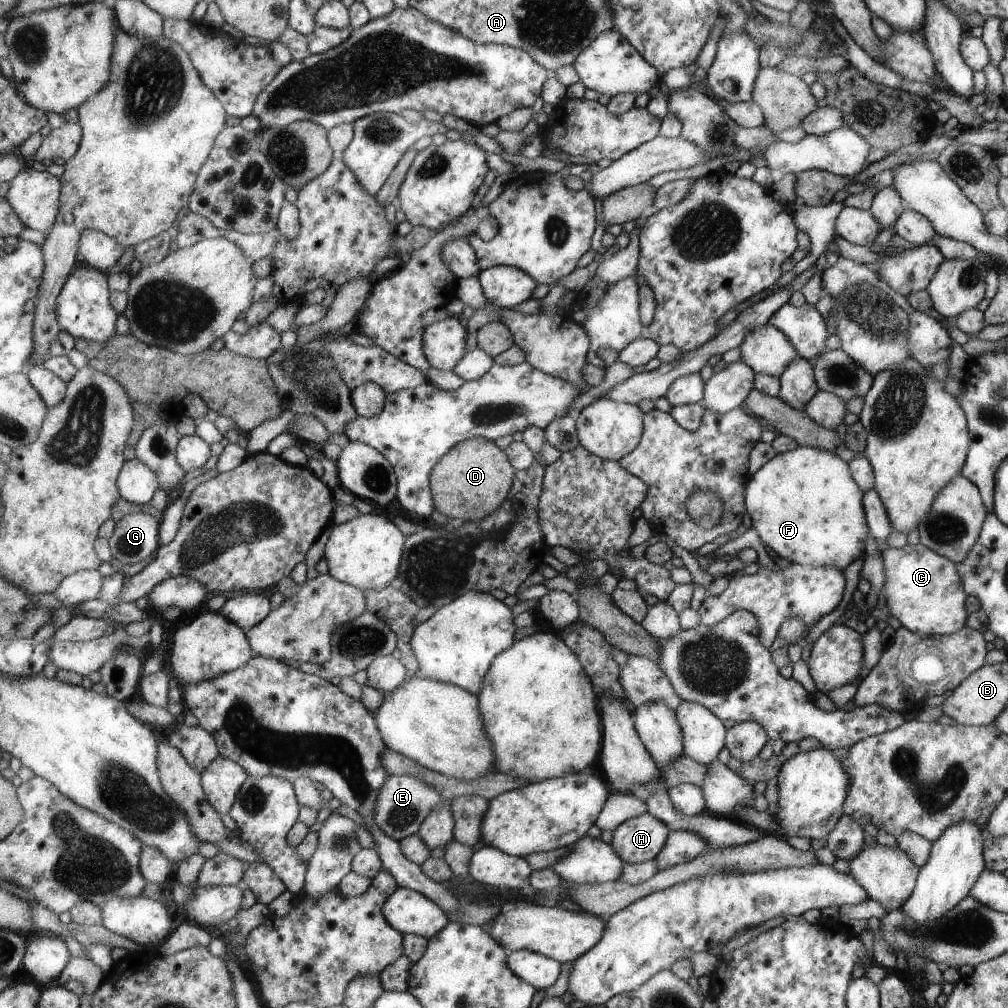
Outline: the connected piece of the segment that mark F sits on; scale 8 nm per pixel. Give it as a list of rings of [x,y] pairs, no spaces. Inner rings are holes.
[[[797,445],[793,450],[776,454],[758,468],[744,491],[746,522],[757,531],[761,542],[773,555],[803,567],[833,567],[840,571],[861,556],[868,527],[863,516],[861,490],[849,475],[847,463],[835,452]]]

